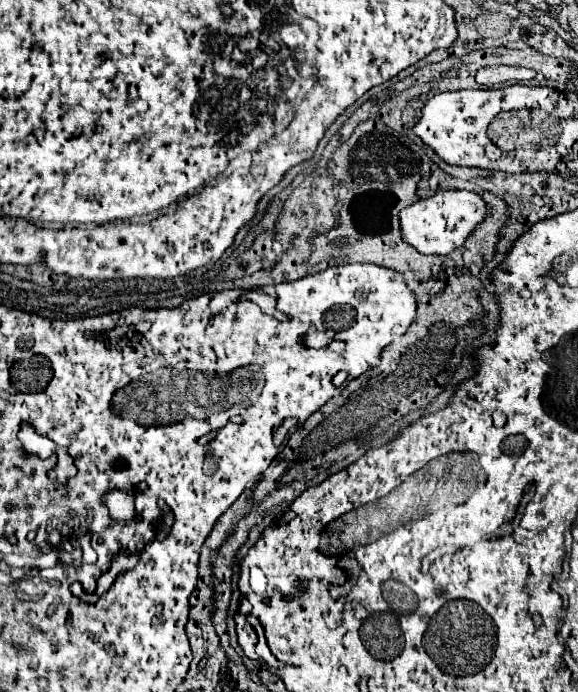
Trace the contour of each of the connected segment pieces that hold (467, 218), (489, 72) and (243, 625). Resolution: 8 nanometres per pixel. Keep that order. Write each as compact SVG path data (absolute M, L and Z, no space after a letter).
M439 191L429 199L417 201L401 211L401 233L403 239L425 255L449 255L451 251L465 245L469 235L487 217L487 203L473 191Z
M483 67L477 71L475 79L479 85L501 85L501 83L521 83L521 81L529 81L533 79L537 73L533 69L523 69L523 67Z
M235 615L235 623L237 623L237 637L239 637L241 649L245 651L245 655L249 659L257 659L257 653L255 653L257 633L255 633L255 629L247 623L247 619L243 615Z

